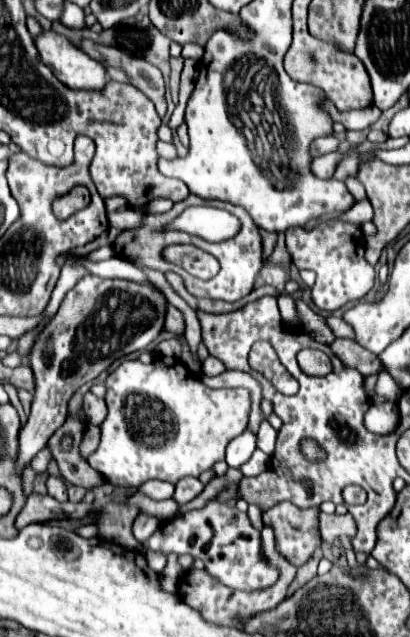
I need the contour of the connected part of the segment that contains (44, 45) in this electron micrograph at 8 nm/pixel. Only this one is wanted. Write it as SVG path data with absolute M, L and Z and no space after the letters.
M42 32L36 38L36 48L44 60L50 64L54 76L72 90L104 90L108 84L104 66L76 48L70 40L56 32Z

